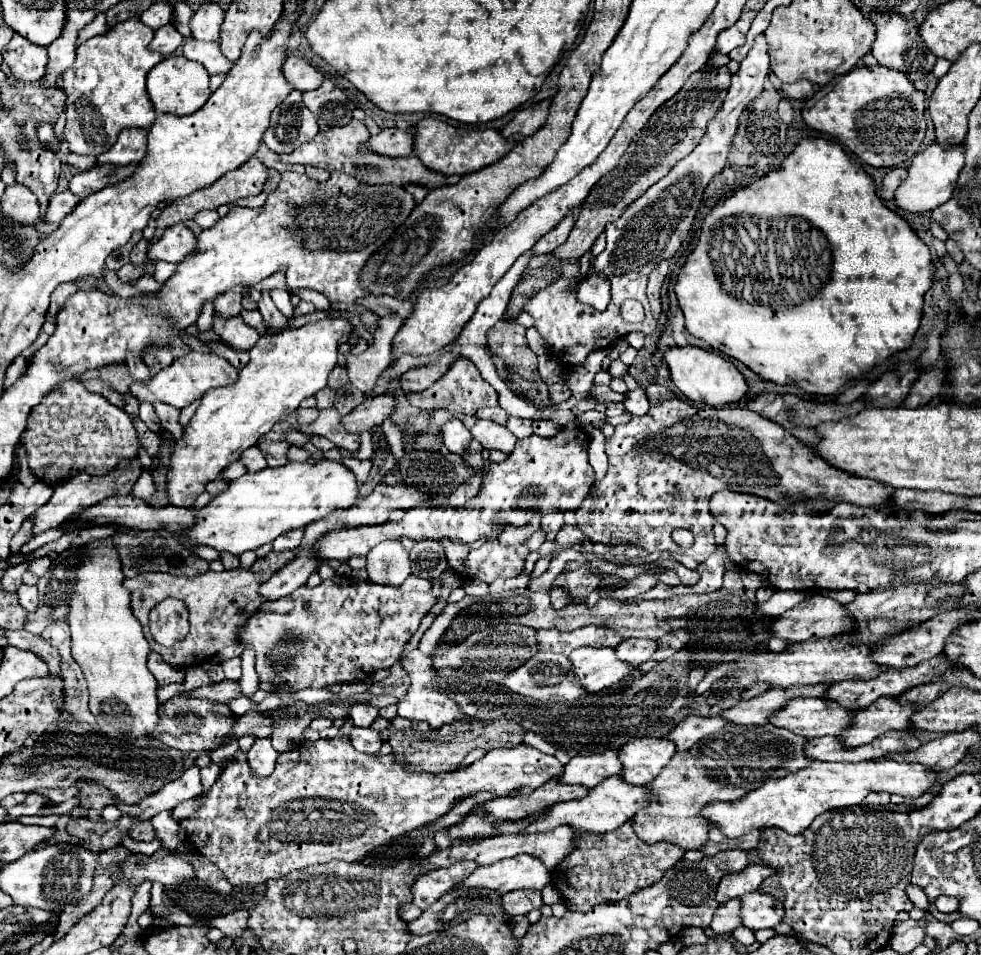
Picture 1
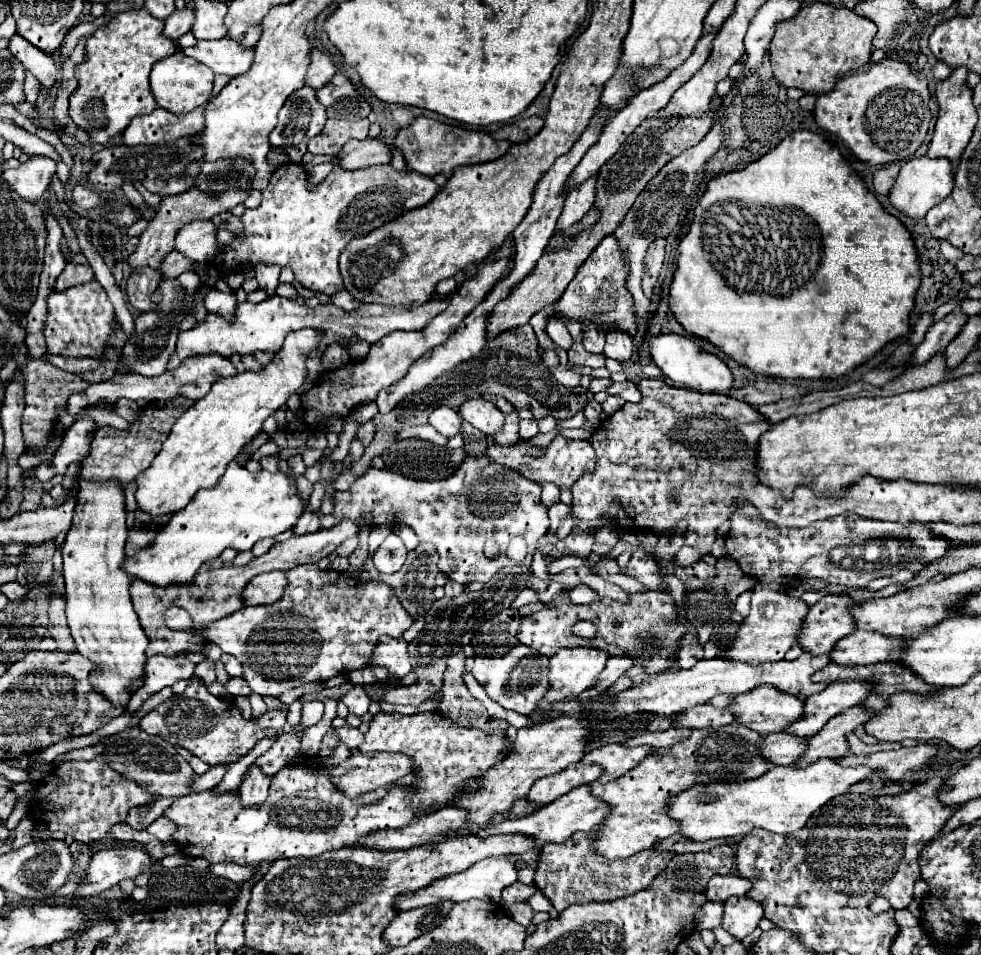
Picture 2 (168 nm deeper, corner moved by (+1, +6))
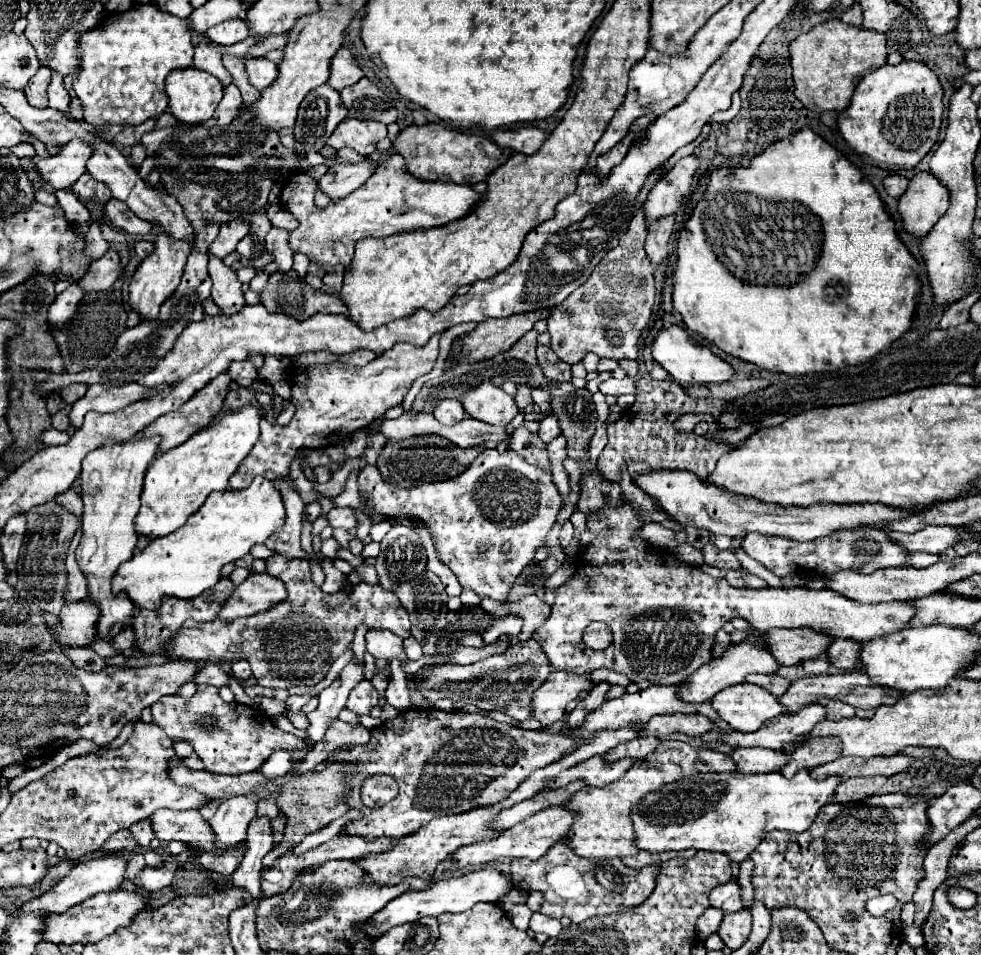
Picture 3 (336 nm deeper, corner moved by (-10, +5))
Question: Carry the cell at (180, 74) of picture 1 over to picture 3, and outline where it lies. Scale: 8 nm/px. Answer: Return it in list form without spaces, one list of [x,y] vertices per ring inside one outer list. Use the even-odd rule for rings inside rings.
[[[197,67],[171,71],[165,81],[169,109],[183,123],[203,123],[213,117],[223,99],[223,83]]]

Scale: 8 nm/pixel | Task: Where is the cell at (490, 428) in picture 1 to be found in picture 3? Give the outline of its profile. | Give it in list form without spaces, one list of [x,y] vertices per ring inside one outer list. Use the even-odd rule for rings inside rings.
[[[485,381],[479,387],[467,391],[461,403],[469,413],[469,417],[489,425],[503,425],[503,427],[519,411],[515,405],[515,399],[509,397],[503,389],[495,387],[491,381]]]

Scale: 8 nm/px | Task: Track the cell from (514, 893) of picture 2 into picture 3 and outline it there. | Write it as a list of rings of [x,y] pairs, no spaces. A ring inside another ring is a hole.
[[[511,889],[501,901],[499,901],[499,905],[501,907],[509,907],[511,903],[525,903],[527,901],[527,893],[523,893],[523,891],[519,891],[519,889]]]

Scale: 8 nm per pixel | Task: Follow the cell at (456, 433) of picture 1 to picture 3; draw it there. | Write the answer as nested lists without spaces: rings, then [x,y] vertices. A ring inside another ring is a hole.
[[[443,399],[443,401],[439,401],[439,405],[435,407],[433,415],[443,425],[455,425],[455,423],[459,423],[459,421],[465,419],[463,405],[457,399]]]

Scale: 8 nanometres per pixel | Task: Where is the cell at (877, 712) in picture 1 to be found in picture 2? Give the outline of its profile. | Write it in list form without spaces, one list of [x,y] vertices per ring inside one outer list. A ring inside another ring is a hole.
[[[860,706],[848,708],[844,714],[832,718],[816,736],[810,738],[806,752],[796,760],[796,766],[804,768],[820,758],[840,758],[848,752],[848,742],[846,742],[846,734],[854,732],[856,726],[864,724],[868,718],[872,716],[872,712],[868,710],[860,710]]]

